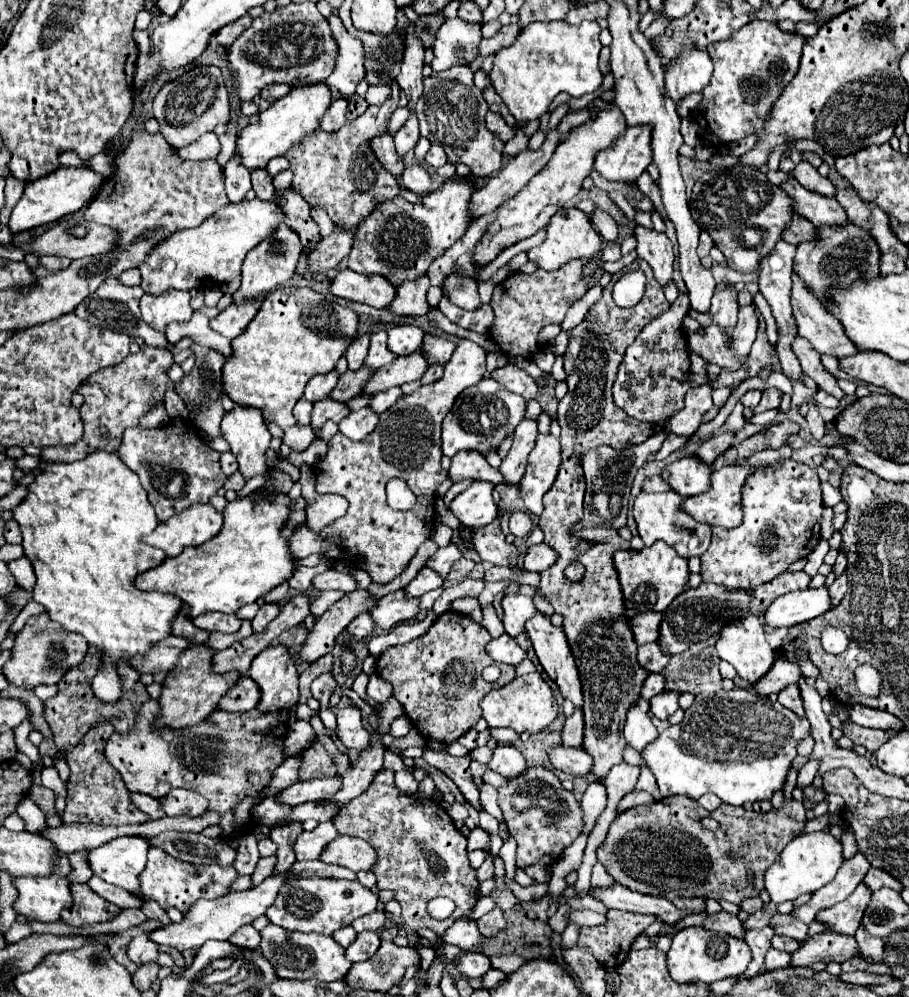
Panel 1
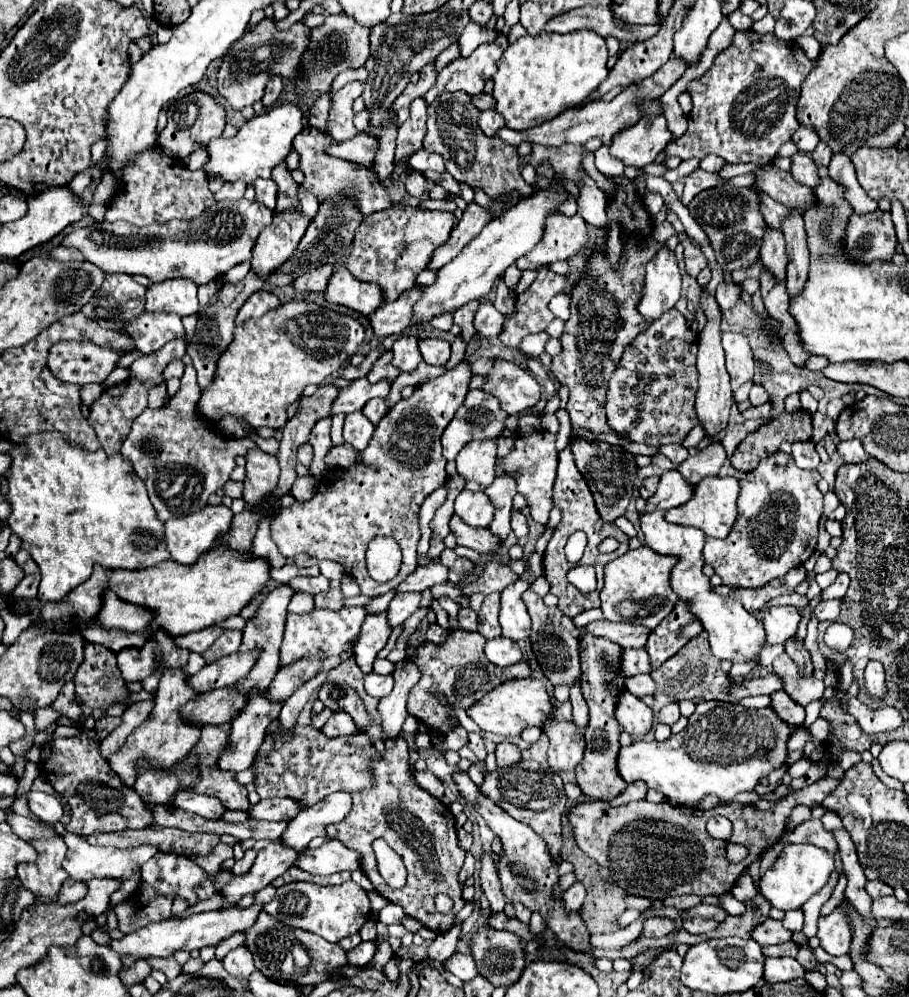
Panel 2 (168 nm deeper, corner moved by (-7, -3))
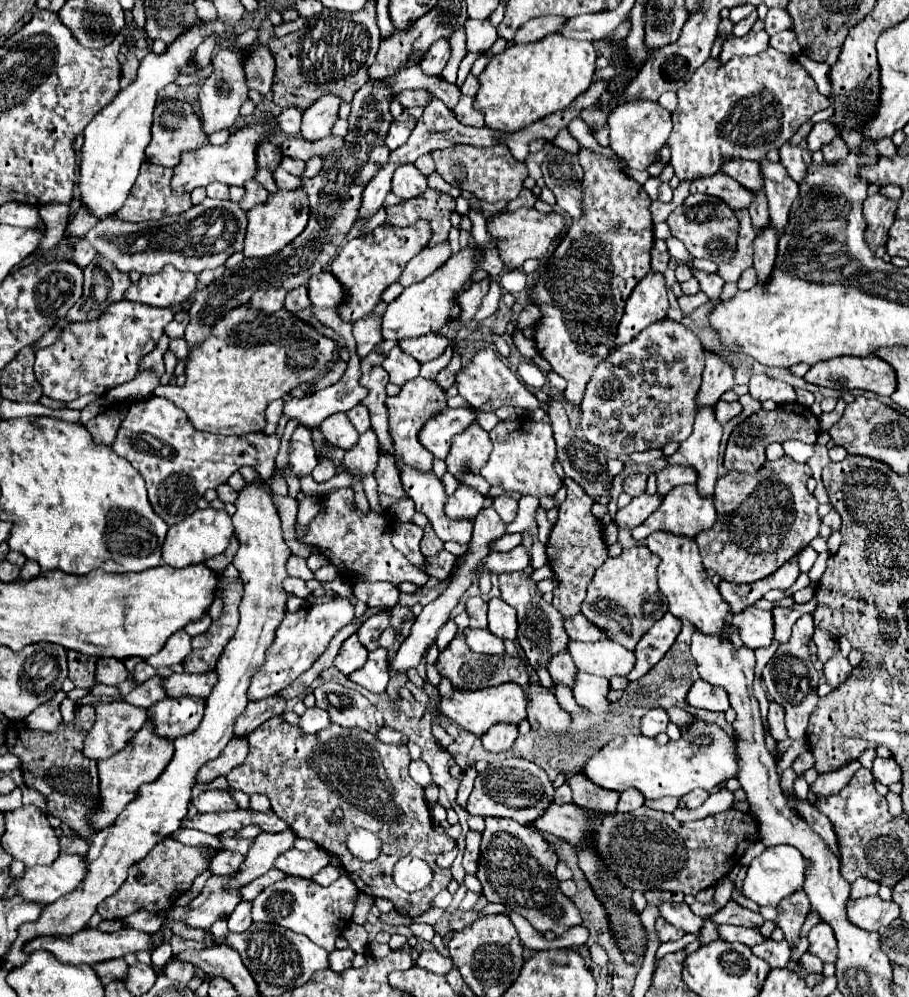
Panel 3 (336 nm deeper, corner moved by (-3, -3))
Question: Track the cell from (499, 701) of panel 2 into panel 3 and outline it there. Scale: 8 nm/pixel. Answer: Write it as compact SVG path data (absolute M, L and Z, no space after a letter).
M503 683L503 685L497 685L497 687L479 689L479 691L459 691L459 689L455 689L451 699L443 697L441 713L451 717L453 721L457 721L469 733L481 737L489 731L489 727L493 727L497 723L519 725L523 719L527 719L527 705L529 705L529 697L527 697L527 693L521 685Z

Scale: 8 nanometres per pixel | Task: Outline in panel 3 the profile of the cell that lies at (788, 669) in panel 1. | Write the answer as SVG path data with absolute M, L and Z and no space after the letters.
M697 679L691 691L687 693L687 703L693 707L703 707L711 711L727 711L729 709L729 695L723 687L713 687L703 679Z

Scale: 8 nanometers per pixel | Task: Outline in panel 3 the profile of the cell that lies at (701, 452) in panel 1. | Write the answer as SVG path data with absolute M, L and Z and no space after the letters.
M667 465L657 473L657 491L667 495L671 489L685 485L685 483L697 483L697 473L693 467L683 465Z

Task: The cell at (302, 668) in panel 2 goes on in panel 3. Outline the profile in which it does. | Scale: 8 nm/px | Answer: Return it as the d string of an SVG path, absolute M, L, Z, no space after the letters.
M271 695L259 701L251 701L243 711L243 715L239 715L239 719L235 721L235 735L249 735L263 721L281 715L285 707L287 707L287 699L283 699L281 695Z

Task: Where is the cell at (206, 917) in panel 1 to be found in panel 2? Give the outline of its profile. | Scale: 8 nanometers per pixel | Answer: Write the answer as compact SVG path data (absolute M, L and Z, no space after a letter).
M251 905L247 909L239 909L239 907L231 907L225 911L207 911L207 913L199 913L187 919L167 919L167 921L159 921L159 923L151 923L139 931L127 933L121 939L111 939L107 945L117 953L117 955L131 955L135 959L151 959L151 957L167 957L173 955L179 949L201 949L207 945L219 945L223 939L227 939L229 935L243 931L247 927L251 927L259 915L261 907L259 905Z

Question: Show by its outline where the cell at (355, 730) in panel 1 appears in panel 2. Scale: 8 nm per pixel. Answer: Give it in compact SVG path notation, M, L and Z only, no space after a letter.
M333 711L329 721L321 729L327 737L341 737L341 735L353 735L359 729L355 727L353 719L345 711Z

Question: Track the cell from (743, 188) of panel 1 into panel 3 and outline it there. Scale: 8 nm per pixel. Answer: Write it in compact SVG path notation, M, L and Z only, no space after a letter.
M695 193L689 195L681 207L677 207L669 219L667 219L673 237L681 239L687 247L687 251L693 257L705 257L719 263L729 263L735 257L737 249L737 237L739 237L739 221L735 217L735 211L723 203L719 197Z

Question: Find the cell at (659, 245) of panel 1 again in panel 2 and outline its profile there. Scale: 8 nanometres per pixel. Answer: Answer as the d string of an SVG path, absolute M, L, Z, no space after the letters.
M661 249L645 267L645 285L637 311L647 321L659 319L665 311L673 309L681 293L681 275L677 259L669 249Z

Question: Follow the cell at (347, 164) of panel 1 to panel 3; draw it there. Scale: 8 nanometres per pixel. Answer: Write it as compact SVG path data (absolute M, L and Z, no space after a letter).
M439 39L439 43L435 43L435 47L431 47L431 51L427 51L427 55L419 63L419 67L423 69L425 75L429 75L429 77L441 75L445 63L447 63L447 47L449 47L449 43Z

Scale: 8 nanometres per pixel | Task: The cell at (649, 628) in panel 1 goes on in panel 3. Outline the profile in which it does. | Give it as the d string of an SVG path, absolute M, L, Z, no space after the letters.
M573 615L565 619L565 629L569 639L573 641L601 641L601 639L611 639L611 635L607 635L607 631L603 631L601 627L595 627L591 621L583 619L583 615Z

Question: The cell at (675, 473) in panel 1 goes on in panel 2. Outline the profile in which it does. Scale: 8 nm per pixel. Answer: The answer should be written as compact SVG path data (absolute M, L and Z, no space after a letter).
M677 469L665 471L661 475L661 481L659 481L659 487L657 487L655 495L647 499L647 505L645 505L643 513L657 511L657 509L667 511L667 509L679 507L679 505L683 505L691 499L691 491L693 491L693 485L689 485Z

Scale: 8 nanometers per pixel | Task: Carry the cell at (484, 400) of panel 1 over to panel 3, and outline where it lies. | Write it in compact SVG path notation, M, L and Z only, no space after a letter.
M447 407L435 419L427 421L427 427L423 427L423 433L419 433L419 439L423 447L427 447L437 459L445 459L449 453L449 443L453 435L463 433L473 423L477 423L473 409Z

